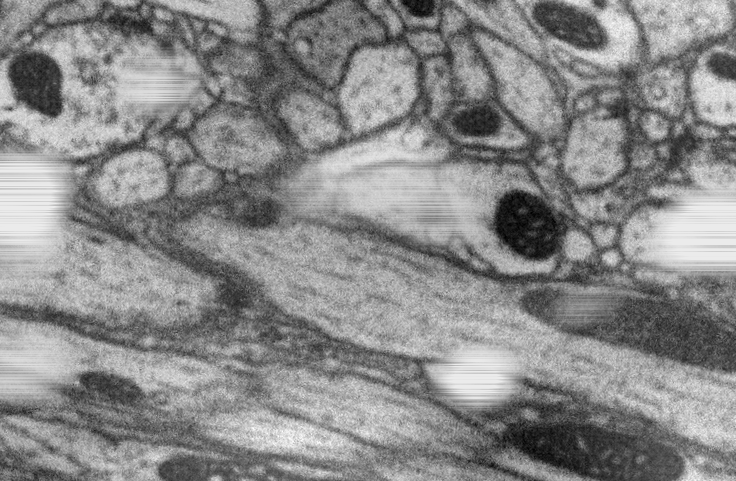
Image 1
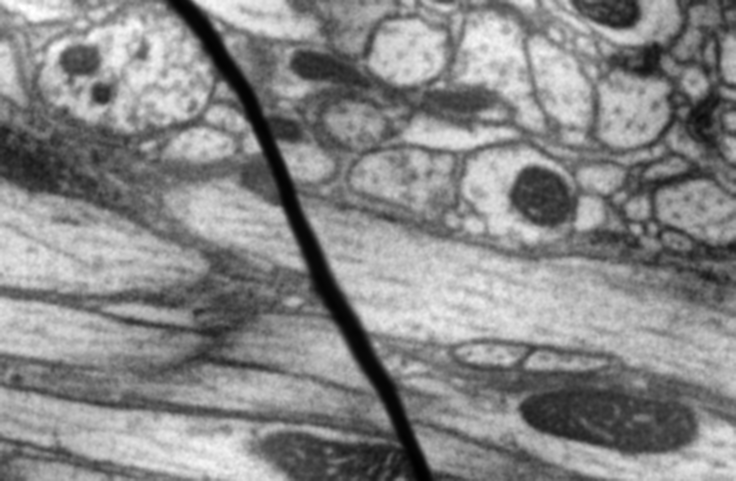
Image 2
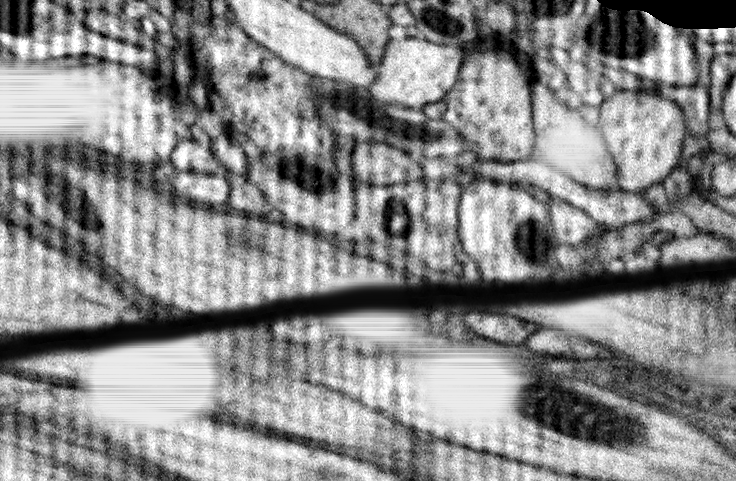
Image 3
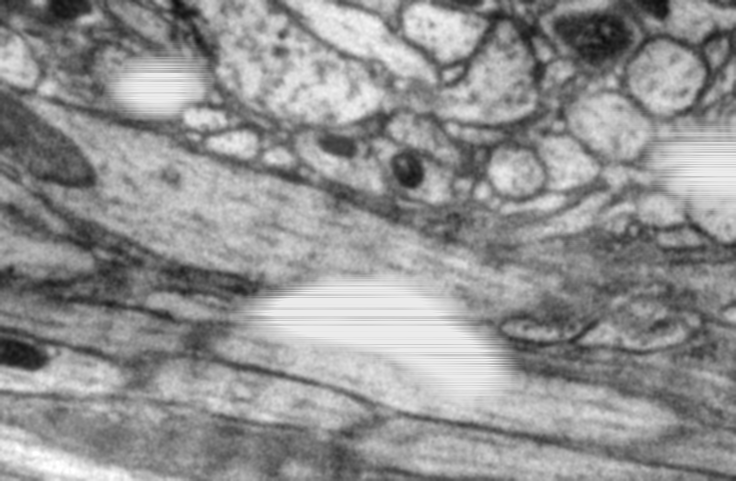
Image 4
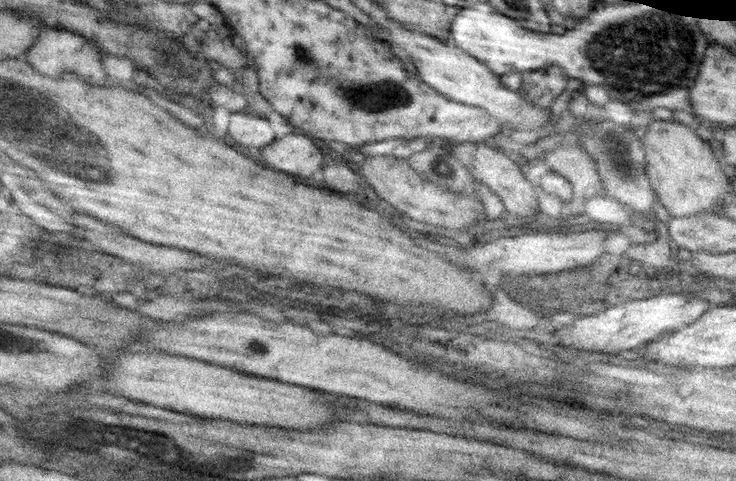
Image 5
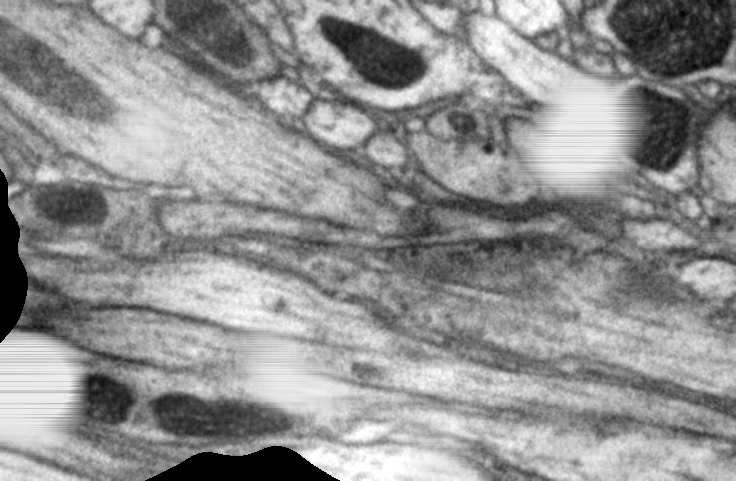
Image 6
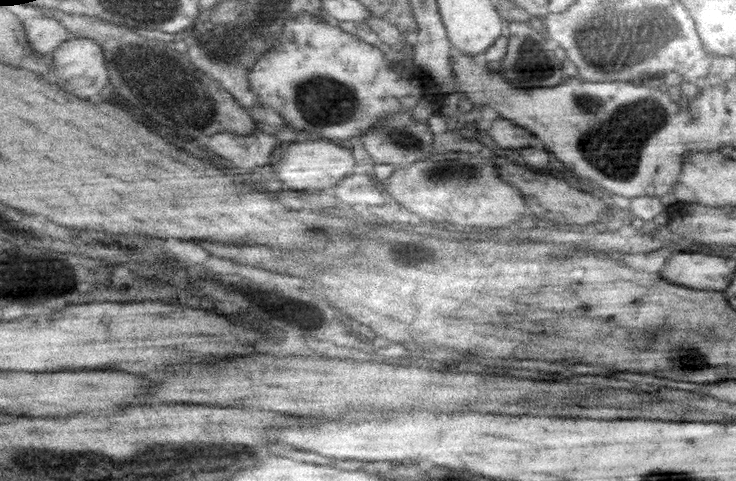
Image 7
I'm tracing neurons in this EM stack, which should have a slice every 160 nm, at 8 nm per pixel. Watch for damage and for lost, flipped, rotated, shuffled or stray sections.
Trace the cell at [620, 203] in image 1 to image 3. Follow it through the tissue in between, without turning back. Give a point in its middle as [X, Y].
[571, 225]

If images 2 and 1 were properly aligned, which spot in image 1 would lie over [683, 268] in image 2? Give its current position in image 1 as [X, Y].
[655, 302]

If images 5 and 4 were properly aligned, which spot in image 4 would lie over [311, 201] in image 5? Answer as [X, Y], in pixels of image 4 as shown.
[269, 190]

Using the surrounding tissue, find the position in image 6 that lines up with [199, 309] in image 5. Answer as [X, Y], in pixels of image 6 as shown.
[226, 270]

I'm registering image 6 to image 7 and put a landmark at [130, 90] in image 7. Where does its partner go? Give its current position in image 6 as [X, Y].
[183, 35]

